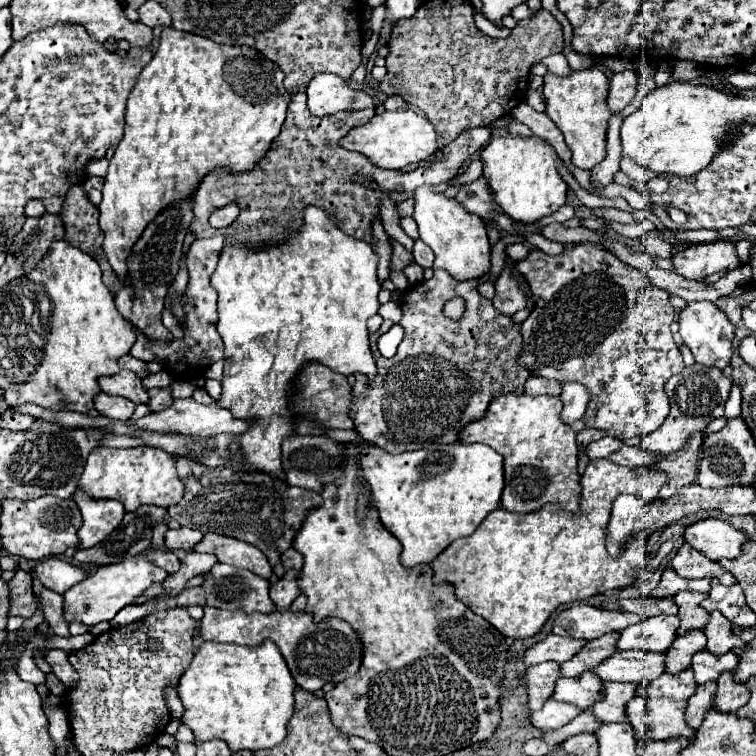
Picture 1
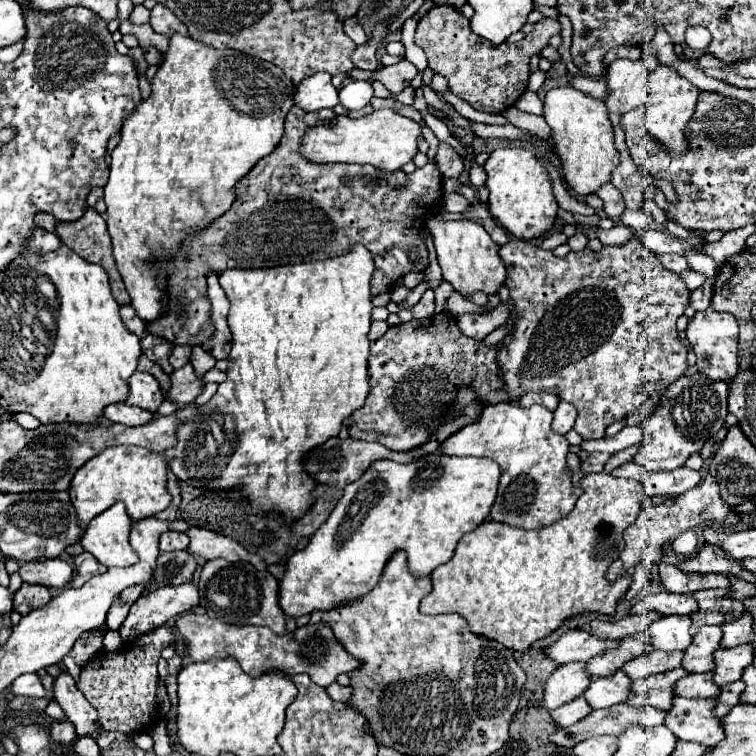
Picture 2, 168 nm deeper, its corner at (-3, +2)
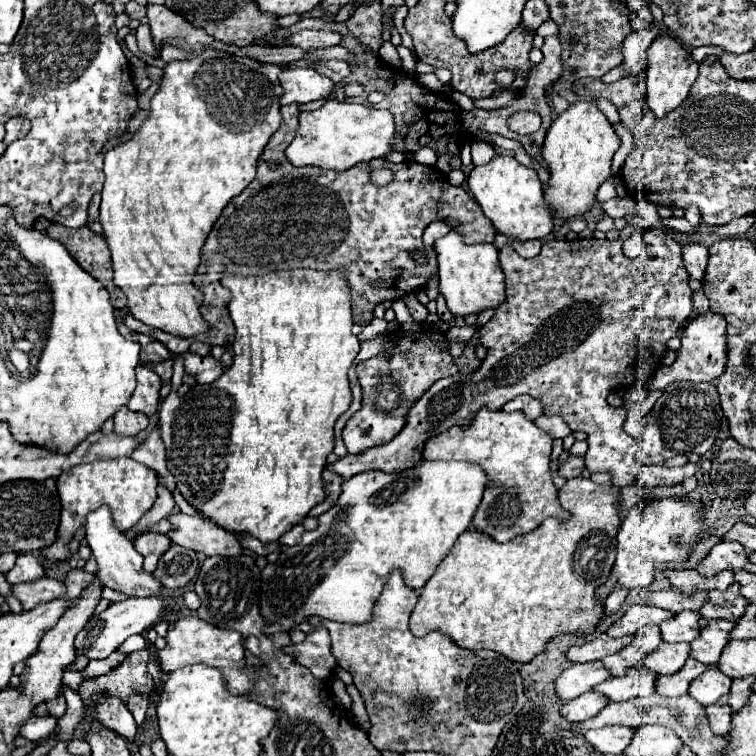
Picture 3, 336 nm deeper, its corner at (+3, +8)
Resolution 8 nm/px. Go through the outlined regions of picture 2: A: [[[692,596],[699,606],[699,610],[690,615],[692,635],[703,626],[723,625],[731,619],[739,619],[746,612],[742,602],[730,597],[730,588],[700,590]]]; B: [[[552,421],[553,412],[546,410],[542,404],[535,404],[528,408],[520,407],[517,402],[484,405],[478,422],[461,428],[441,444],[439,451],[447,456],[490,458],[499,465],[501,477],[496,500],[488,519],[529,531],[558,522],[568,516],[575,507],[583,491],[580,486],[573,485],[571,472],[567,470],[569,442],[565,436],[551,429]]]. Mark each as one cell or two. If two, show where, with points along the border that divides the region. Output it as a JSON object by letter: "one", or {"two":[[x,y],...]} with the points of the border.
{"A":"one","B":"one"}

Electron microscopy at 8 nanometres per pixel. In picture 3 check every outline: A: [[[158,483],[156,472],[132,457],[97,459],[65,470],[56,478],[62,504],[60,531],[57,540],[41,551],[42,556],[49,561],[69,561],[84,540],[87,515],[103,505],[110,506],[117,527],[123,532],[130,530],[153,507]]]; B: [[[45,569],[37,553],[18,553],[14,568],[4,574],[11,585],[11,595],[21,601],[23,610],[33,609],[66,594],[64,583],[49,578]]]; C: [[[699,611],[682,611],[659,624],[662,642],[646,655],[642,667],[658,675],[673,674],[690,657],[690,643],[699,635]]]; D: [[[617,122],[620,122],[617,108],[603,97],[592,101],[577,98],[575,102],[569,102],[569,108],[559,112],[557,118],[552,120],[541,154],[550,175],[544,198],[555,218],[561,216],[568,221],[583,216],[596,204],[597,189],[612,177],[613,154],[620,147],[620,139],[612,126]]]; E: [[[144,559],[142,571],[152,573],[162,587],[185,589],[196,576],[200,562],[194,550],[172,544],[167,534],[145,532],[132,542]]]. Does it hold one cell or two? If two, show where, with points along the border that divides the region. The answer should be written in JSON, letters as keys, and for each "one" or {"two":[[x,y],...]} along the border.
{"A":"one","B":{"two":[[46,575],[38,579],[11,585]]},"C":{"two":[[662,641],[684,641],[689,643]]},"D":{"two":[[593,100],[602,113],[611,125]]},"E":{"two":[[172,545],[159,557],[152,573]]}}

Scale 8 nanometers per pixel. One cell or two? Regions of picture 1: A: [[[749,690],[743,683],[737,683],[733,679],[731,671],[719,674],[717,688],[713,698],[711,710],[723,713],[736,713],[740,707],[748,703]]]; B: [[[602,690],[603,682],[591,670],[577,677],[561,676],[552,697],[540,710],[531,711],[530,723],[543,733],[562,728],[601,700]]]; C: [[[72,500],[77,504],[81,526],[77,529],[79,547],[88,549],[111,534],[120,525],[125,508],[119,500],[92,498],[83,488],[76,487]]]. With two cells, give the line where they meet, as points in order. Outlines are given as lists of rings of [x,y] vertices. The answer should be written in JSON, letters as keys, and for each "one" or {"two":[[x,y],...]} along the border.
{"A":"one","B":{"two":[[551,697],[558,701],[576,705],[582,711]]},"C":"one"}

